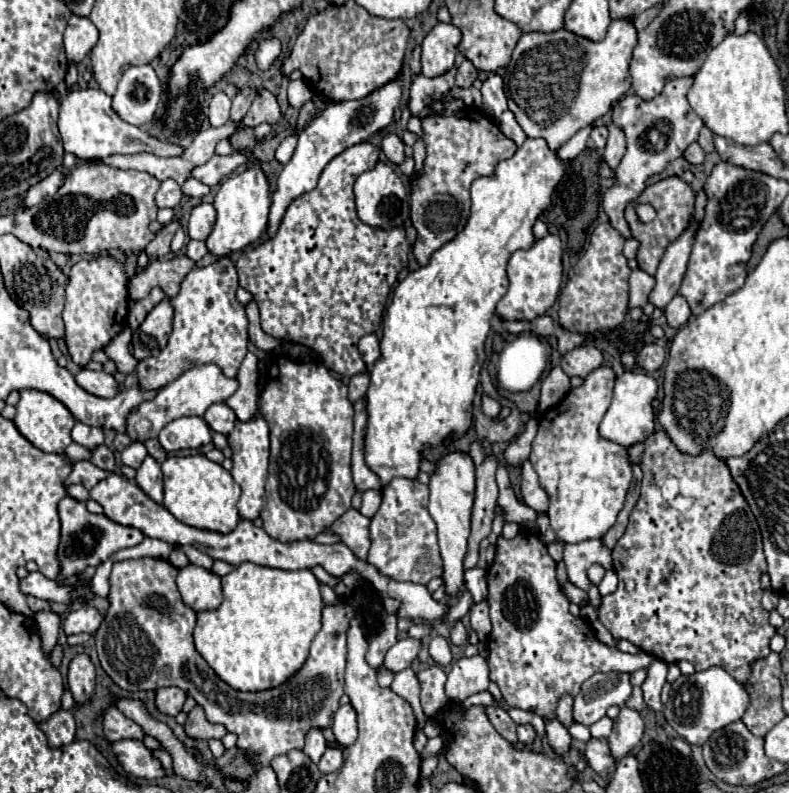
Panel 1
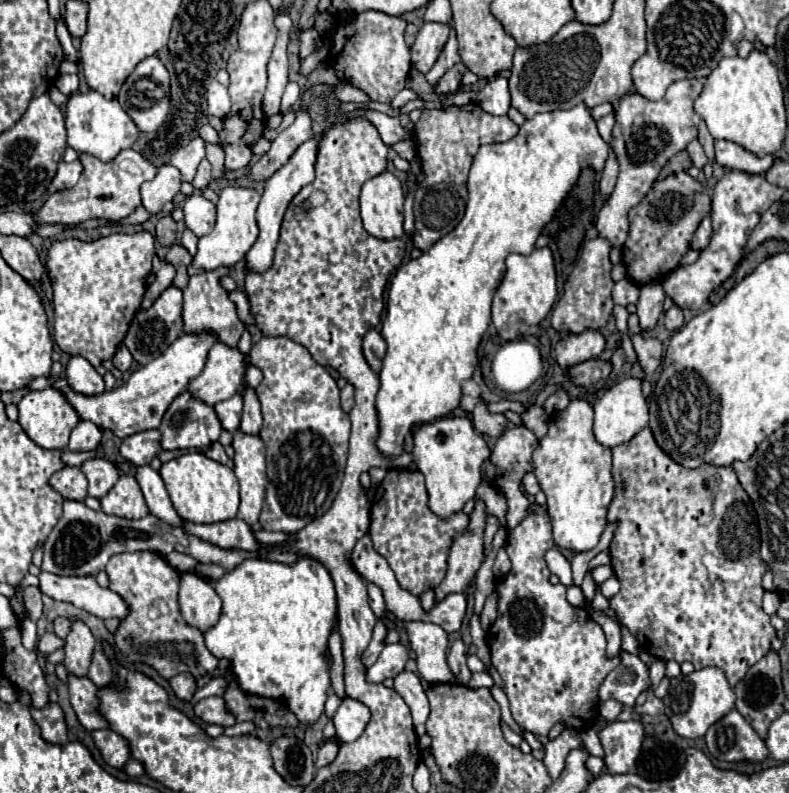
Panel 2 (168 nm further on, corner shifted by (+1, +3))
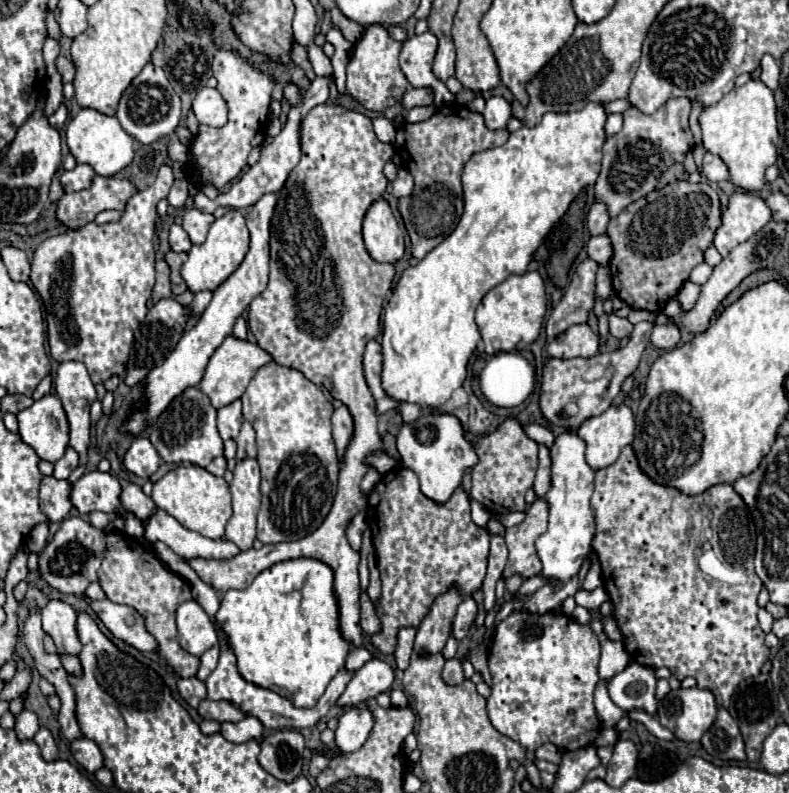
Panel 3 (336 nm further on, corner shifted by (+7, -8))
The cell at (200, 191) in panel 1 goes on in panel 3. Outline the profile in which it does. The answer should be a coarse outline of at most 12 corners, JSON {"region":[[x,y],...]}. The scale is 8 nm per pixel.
{"region":[[178,179],[170,193],[172,207],[184,207],[188,199],[186,179]]}

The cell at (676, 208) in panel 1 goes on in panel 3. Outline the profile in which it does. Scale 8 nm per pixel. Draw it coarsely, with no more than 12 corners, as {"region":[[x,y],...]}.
{"region":[[674,181],[610,219],[610,273],[660,313],[704,261],[716,191]]}

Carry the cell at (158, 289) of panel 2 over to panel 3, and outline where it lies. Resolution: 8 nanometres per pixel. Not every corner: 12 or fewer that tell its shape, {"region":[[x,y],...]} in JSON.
{"region":[[164,259],[156,260],[156,285],[147,306],[172,297],[170,269]]}

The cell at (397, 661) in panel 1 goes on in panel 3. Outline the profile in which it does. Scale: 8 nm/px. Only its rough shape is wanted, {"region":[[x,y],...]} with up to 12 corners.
{"region":[[370,659],[356,671],[338,705],[364,703],[388,691],[392,667]]}

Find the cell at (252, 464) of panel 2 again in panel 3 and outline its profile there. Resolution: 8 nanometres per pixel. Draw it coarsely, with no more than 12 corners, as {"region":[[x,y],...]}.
{"region":[[242,459],[230,483],[226,539],[242,551],[256,539],[260,467]]}

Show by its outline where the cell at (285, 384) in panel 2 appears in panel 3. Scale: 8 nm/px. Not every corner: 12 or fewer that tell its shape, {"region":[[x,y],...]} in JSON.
{"region":[[268,361],[242,395],[262,543],[322,525],[340,461],[322,389]]}

